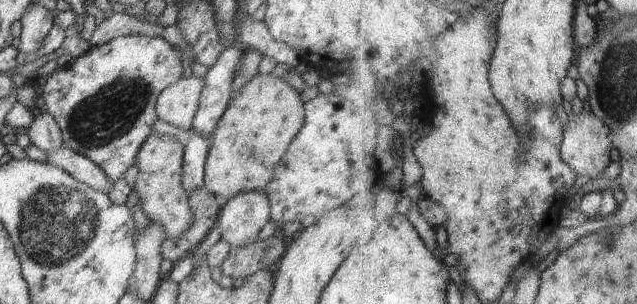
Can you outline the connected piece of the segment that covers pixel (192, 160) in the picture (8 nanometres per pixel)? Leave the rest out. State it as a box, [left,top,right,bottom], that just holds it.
[182,130,211,195]

